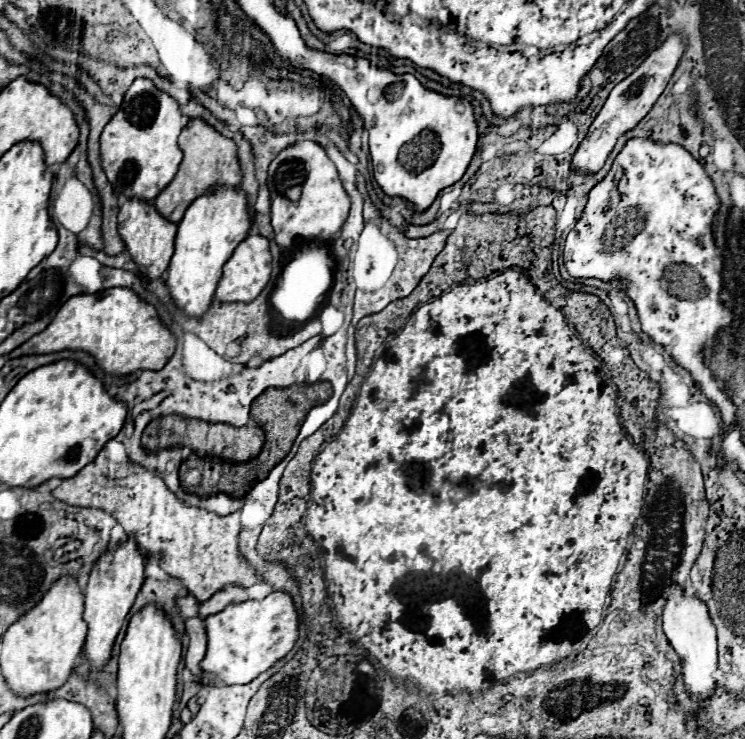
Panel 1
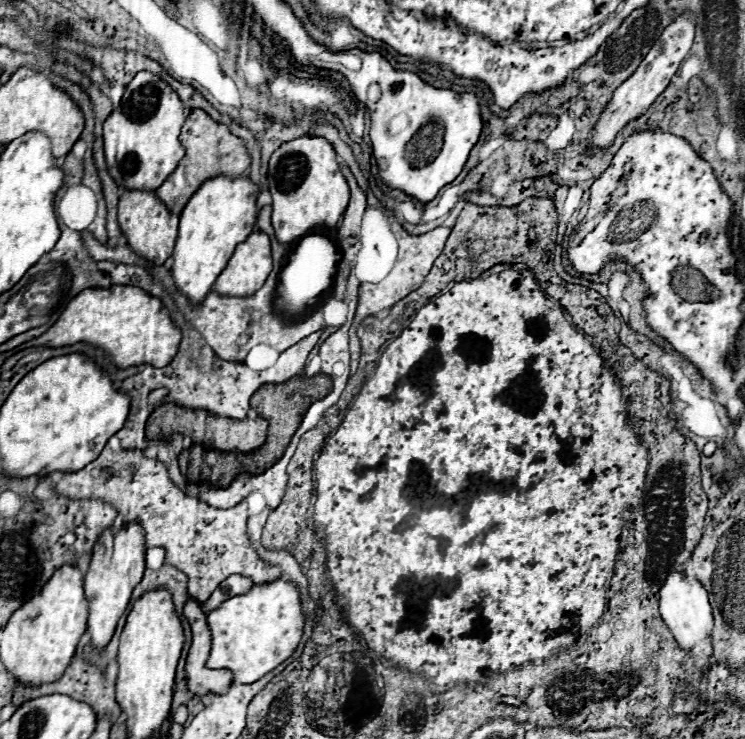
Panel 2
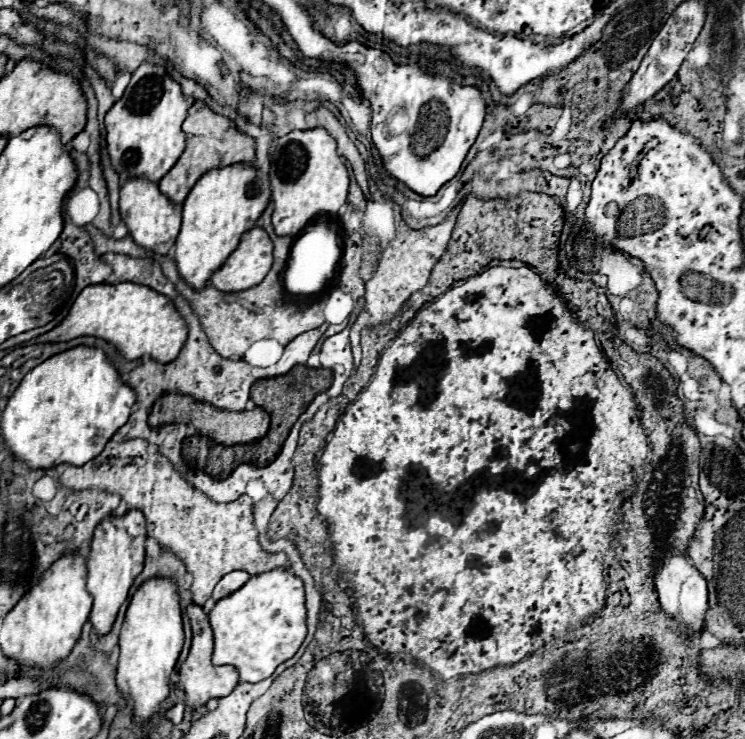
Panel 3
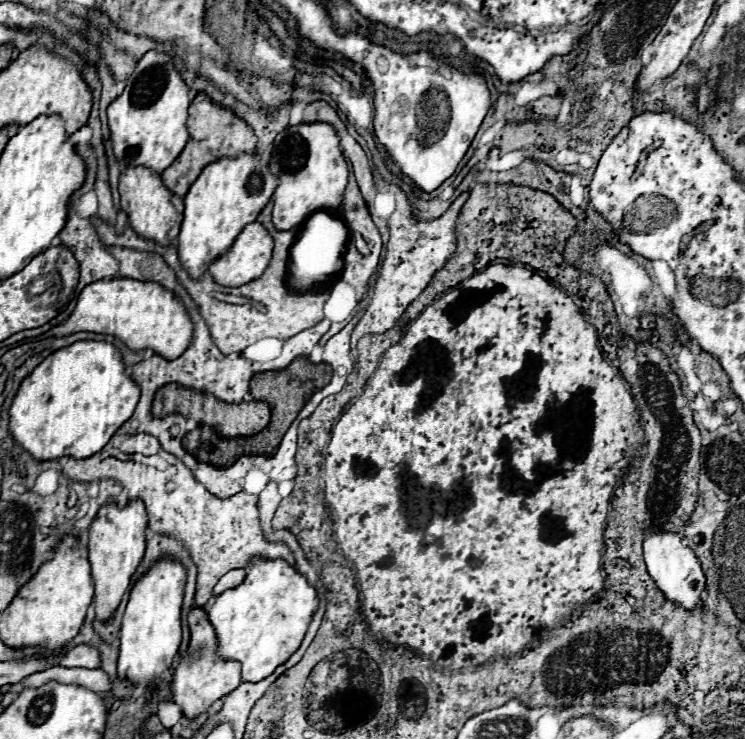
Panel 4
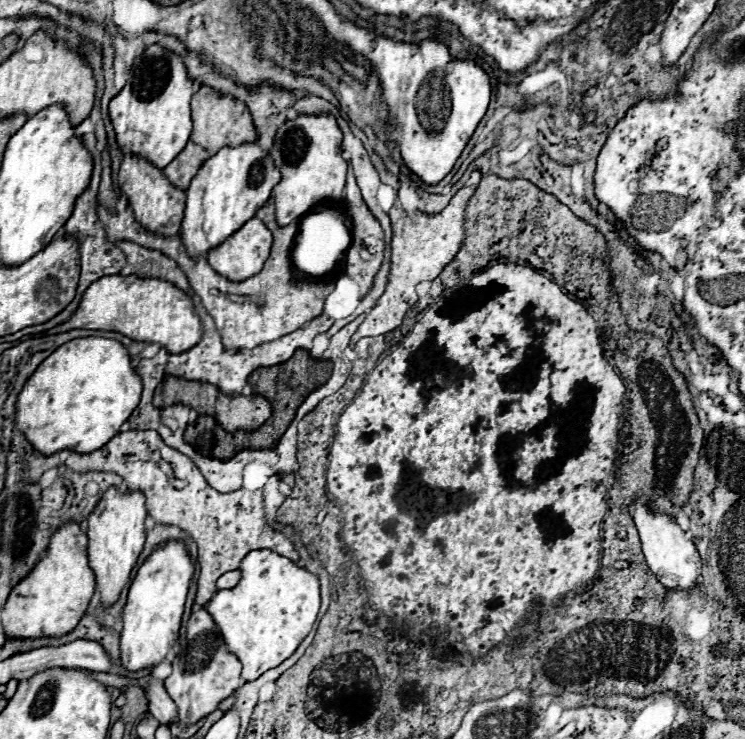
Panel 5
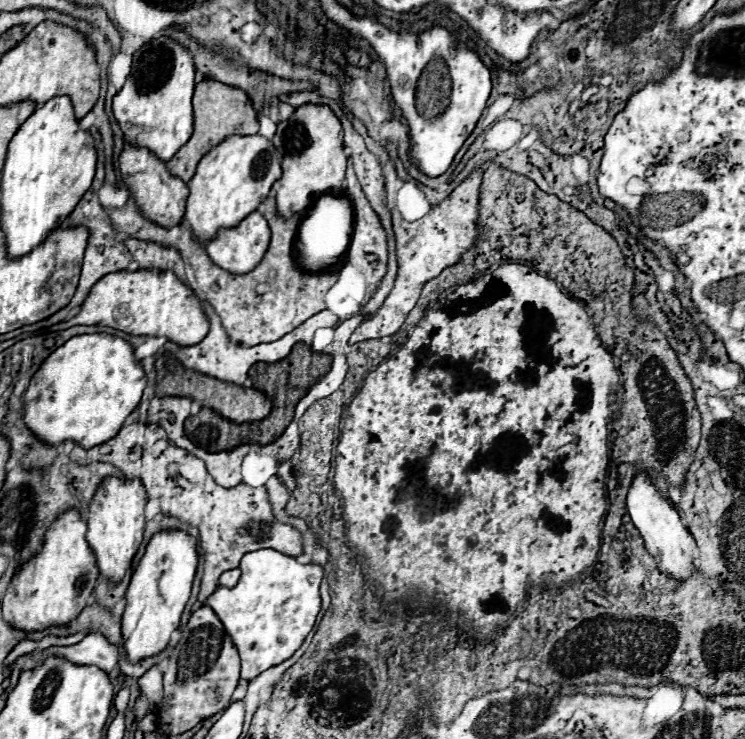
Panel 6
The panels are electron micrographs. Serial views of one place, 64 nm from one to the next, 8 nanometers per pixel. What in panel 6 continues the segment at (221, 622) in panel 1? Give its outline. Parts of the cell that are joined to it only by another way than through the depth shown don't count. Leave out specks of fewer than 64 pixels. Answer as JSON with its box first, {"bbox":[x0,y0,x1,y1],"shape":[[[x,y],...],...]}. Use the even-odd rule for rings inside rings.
{"bbox":[206,548,322,680],"shape":[[[264,548],[244,554],[240,562],[242,576],[234,588],[218,588],[206,604],[214,610],[214,614],[220,618],[224,628],[228,630],[228,636],[232,638],[240,658],[242,658],[242,678],[252,680],[264,670],[278,666],[280,662],[288,660],[300,644],[306,640],[306,636],[312,632],[316,624],[316,616],[320,612],[320,580],[322,580],[322,566],[314,564],[300,564],[296,558],[280,554],[276,550]]]}

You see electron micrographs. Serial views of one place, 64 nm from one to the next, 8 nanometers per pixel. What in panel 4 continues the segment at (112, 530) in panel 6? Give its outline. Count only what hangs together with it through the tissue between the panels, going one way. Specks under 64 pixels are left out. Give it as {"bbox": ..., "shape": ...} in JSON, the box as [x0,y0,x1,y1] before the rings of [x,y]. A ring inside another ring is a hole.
{"bbox":[88,500,146,622],"shape":[[[140,500],[130,502],[126,508],[118,508],[116,504],[104,506],[92,526],[88,536],[88,562],[92,568],[92,584],[94,584],[94,598],[96,598],[96,620],[106,622],[112,618],[114,610],[118,608],[124,592],[130,586],[130,578],[140,566],[146,548],[146,510]]]}

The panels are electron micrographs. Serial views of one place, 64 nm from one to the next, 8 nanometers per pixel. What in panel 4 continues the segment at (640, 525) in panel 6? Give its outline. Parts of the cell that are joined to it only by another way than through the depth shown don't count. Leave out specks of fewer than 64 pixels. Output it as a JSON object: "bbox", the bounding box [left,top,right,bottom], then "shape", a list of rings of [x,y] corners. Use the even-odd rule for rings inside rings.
{"bbox":[644,530,706,610],"shape":[[[652,530],[644,538],[644,558],[650,576],[654,578],[656,586],[662,590],[664,598],[684,610],[694,610],[704,600],[704,588],[706,578],[700,568],[700,562],[696,560],[694,552],[684,544],[682,536],[672,532],[658,532]]]}

